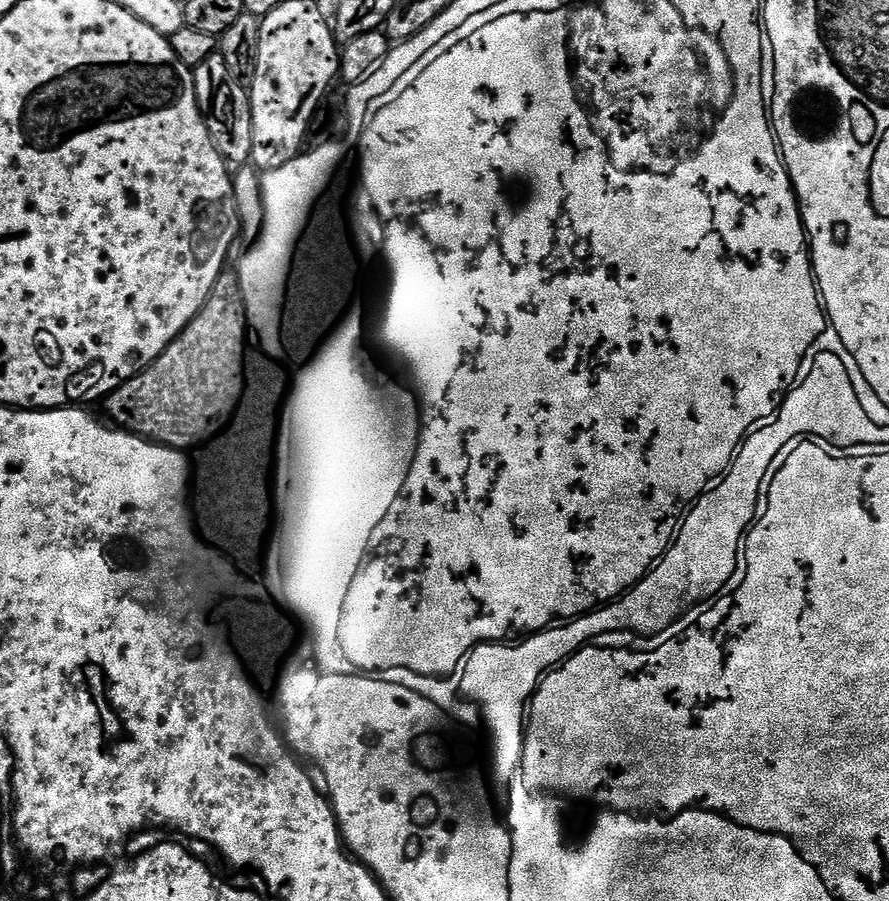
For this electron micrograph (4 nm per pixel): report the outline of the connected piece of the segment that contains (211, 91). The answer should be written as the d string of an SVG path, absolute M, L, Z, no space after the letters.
M219 54L206 58L206 62L202 62L202 66L198 66L193 71L192 77L194 78L200 113L206 122L208 133L218 150L218 154L226 162L228 171L236 174L239 173L239 168L245 167L247 169L252 163L250 149L254 147L254 118L250 114L249 89L242 87L232 77L229 68L226 66L226 58L222 58Z

